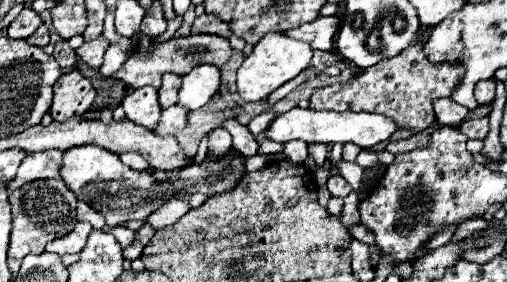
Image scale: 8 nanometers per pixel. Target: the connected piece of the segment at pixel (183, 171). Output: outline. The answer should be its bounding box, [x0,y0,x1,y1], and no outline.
[61,146,247,226]

